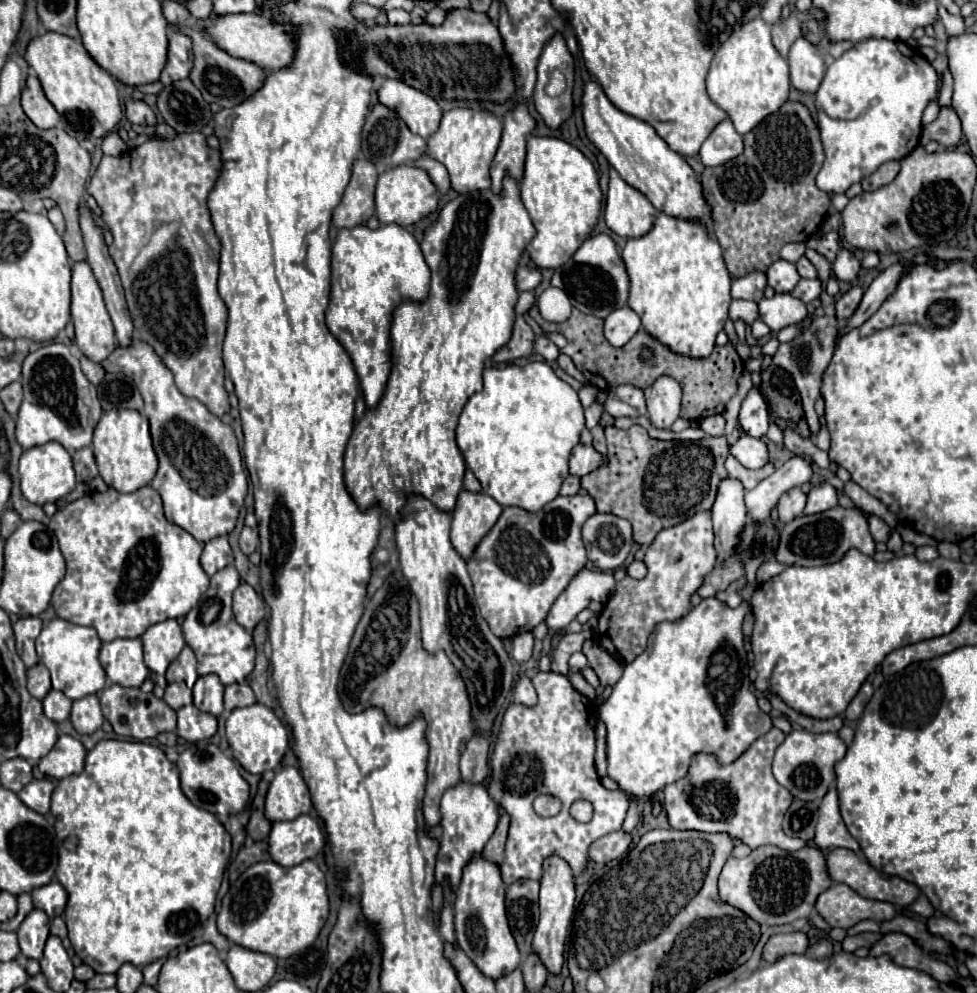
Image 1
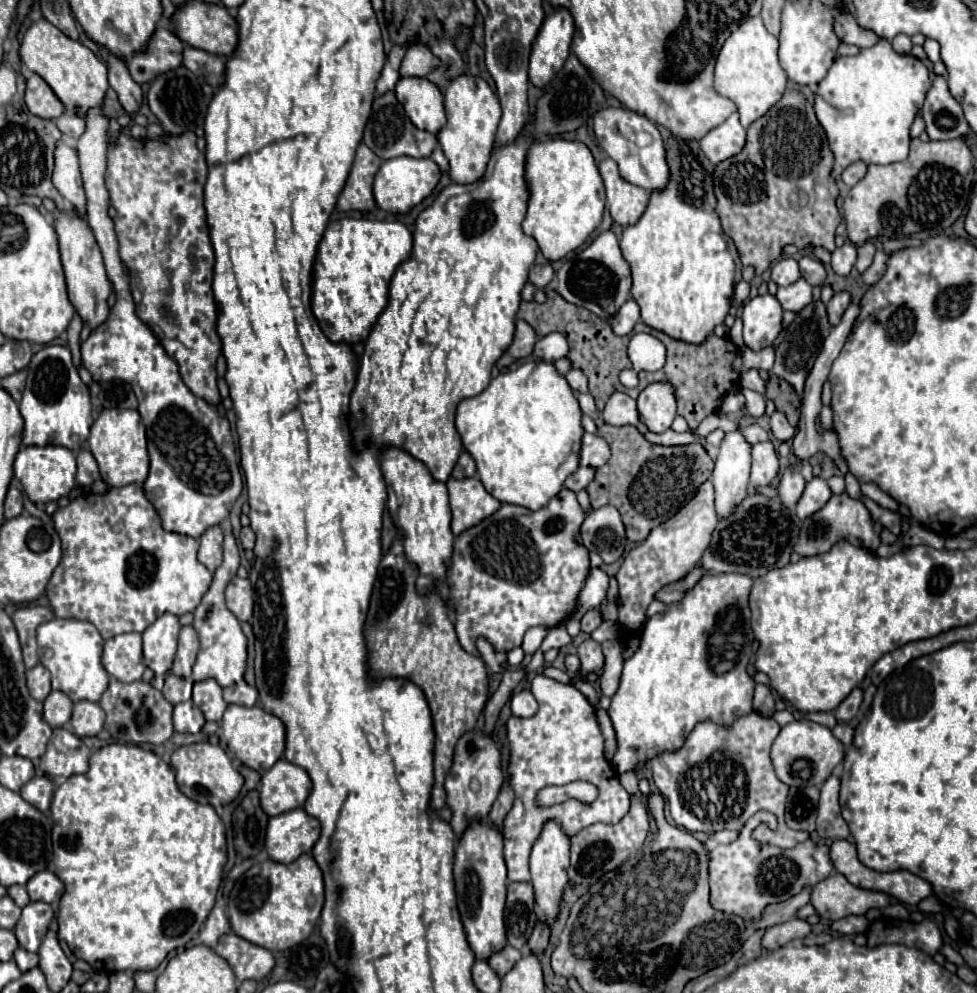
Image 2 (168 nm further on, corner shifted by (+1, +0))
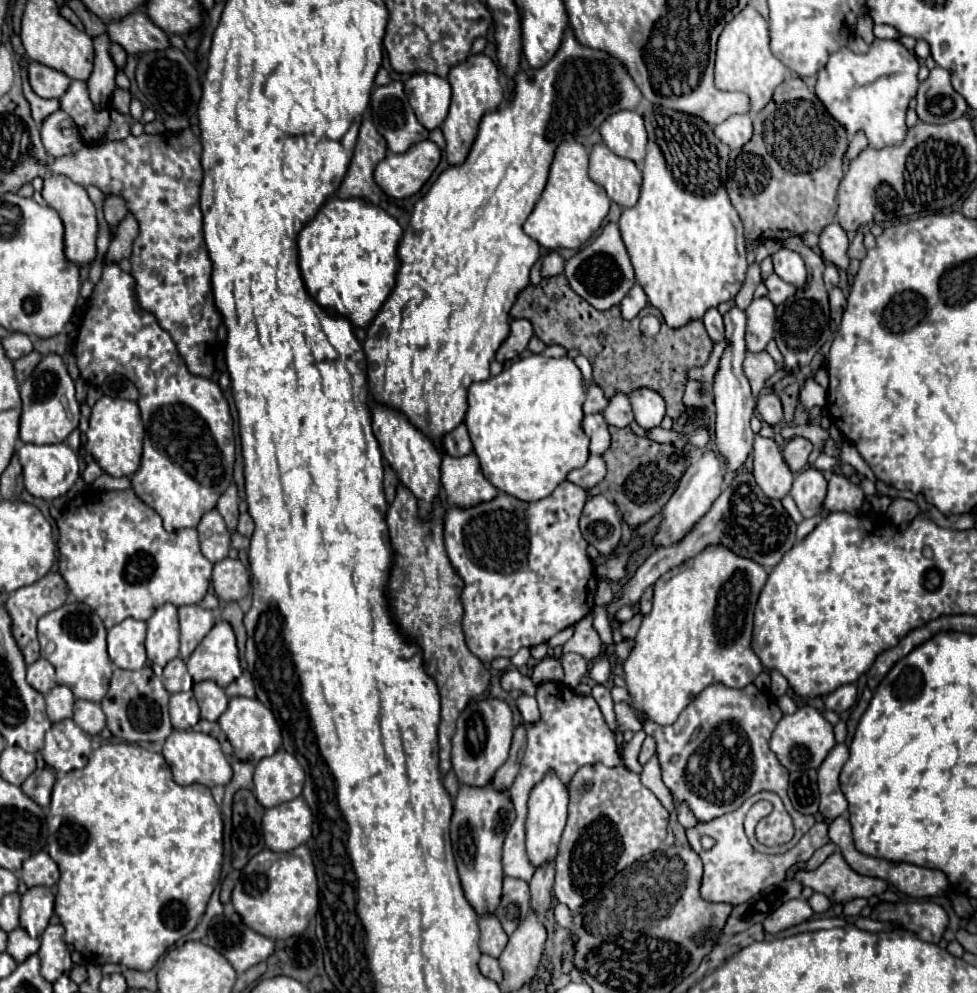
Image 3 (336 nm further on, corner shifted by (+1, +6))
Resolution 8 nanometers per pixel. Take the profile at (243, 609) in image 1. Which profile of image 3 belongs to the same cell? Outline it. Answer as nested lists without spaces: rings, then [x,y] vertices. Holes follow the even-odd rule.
[[[225,557],[213,565],[213,589],[223,601],[239,601],[251,591],[249,571],[239,559]]]

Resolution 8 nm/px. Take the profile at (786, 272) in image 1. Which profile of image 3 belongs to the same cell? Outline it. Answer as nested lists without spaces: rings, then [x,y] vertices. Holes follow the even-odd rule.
[[[781,247],[773,255],[773,269],[783,281],[787,281],[787,283],[791,283],[795,287],[805,285],[807,269],[805,269],[805,263],[803,263],[799,253],[795,253],[795,251],[787,249],[787,247]]]

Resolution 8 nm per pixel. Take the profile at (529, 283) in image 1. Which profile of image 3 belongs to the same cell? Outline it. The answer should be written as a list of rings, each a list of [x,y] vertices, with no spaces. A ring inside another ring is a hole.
[[[549,251],[543,259],[543,267],[541,267],[541,275],[543,277],[551,277],[551,275],[559,275],[563,273],[565,267],[565,259],[557,253],[557,251]]]

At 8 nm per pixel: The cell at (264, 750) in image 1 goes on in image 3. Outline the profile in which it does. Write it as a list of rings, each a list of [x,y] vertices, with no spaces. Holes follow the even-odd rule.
[[[233,697],[229,701],[227,711],[221,715],[219,719],[221,731],[227,735],[229,743],[235,751],[235,755],[243,761],[251,761],[251,763],[259,763],[259,759],[273,755],[279,745],[281,745],[281,731],[279,725],[273,717],[273,713],[259,703],[259,699],[249,699],[249,697]]]

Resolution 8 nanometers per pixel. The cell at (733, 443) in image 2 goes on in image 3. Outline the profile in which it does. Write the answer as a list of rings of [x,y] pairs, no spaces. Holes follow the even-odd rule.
[[[737,305],[729,309],[723,315],[725,323],[725,351],[719,359],[719,367],[715,371],[713,379],[713,395],[715,395],[715,413],[717,413],[717,423],[715,423],[715,441],[719,447],[719,453],[727,459],[727,467],[731,471],[739,471],[745,465],[747,455],[753,449],[753,431],[749,427],[749,419],[753,415],[755,403],[751,395],[749,381],[743,373],[743,359],[747,353],[747,343],[745,343],[745,327],[747,327],[747,315],[743,309]]]

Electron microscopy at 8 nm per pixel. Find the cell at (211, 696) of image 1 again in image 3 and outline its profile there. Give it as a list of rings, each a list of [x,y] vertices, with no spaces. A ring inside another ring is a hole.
[[[201,681],[193,689],[195,689],[197,703],[201,707],[201,719],[217,721],[229,703],[229,697],[225,695],[225,691],[215,681]]]

